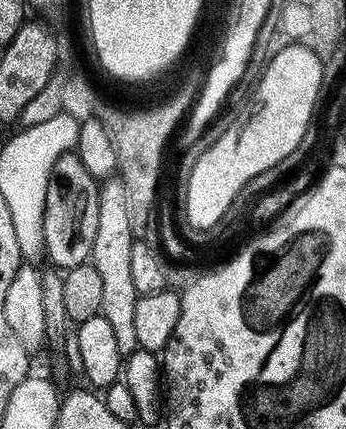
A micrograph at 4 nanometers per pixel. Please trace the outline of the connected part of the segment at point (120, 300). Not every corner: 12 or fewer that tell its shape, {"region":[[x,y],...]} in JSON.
{"region":[[100,184],[90,263],[121,357],[137,351],[126,186]]}

